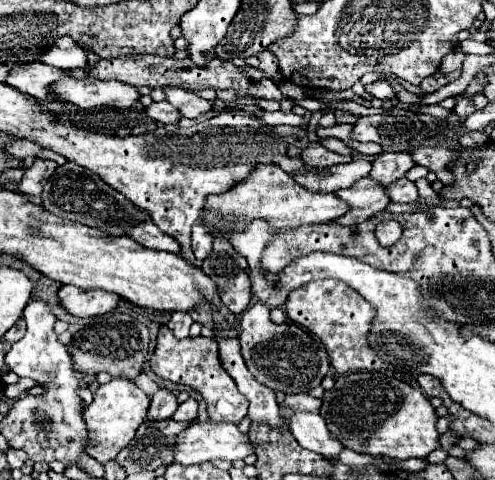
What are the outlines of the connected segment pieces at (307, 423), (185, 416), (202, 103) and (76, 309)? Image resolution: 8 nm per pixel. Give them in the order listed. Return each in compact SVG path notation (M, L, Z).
M276 392L276 400L280 406L280 414L288 420L290 432L298 440L298 444L306 450L312 450L316 454L322 454L324 458L336 458L342 450L342 444L336 436L330 434L326 428L326 422L316 412L302 412L294 410L284 404L284 392Z
M188 398L186 402L182 402L180 406L178 406L178 410L174 412L174 420L194 420L196 418L196 414L198 414L198 402L194 400L194 398Z
M164 88L164 92L166 92L166 100L170 104L174 104L184 118L200 118L212 110L212 104L208 100L196 96L196 94L182 92L180 88L178 90L176 88Z
M62 286L58 290L60 302L64 308L78 318L90 318L90 316L100 316L106 312L112 312L120 298L112 292L106 290L80 290L76 286Z

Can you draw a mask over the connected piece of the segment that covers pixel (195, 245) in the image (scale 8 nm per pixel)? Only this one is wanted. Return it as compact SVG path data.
M202 224L192 226L192 252L198 260L204 260L210 254L212 242L214 242L214 236Z

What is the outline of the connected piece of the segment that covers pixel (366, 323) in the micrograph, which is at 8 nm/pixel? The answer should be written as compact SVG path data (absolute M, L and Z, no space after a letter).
M314 280L290 292L286 304L288 304L286 306L288 318L322 340L330 356L330 364L338 374L350 374L356 370L392 368L384 364L376 354L368 354L370 346L366 342L366 334L374 318L374 310L348 284L342 284L338 280Z

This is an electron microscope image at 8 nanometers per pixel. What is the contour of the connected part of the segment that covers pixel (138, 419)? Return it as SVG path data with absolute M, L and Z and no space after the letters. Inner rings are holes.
M112 378L108 384L100 384L92 404L84 408L84 422L88 430L88 454L100 464L106 464L108 460L116 458L116 454L130 444L138 426L144 422L148 406L148 394L144 394L134 382L126 378Z

